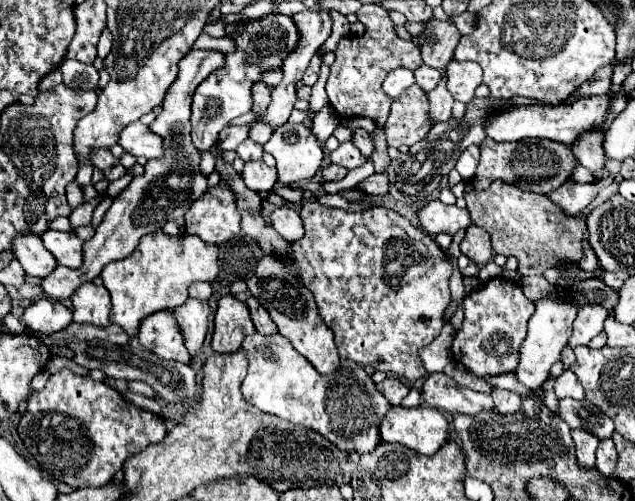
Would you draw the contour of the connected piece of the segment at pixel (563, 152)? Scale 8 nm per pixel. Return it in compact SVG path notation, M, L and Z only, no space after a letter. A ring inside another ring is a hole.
M485 138L481 144L481 162L477 166L477 176L475 176L475 188L483 190L489 188L489 184L493 180L505 180L509 184L523 184L523 190L531 190L537 194L547 194L555 188L559 188L563 182L567 182L571 170L577 166L575 156L571 154L569 146L553 142L553 140L545 140L545 138L529 138L529 140L519 140L519 142L501 142L497 144L495 140Z

